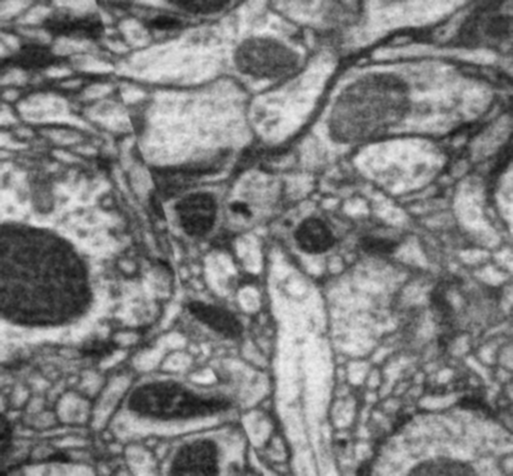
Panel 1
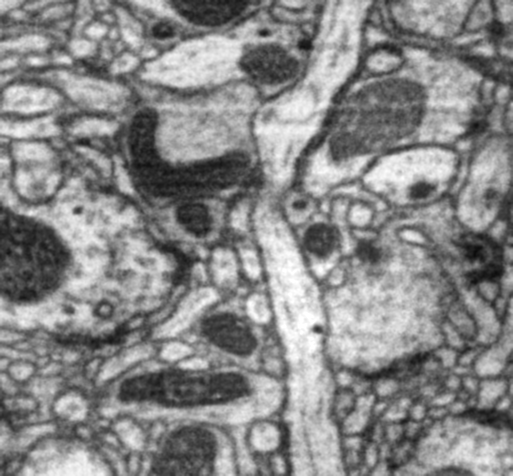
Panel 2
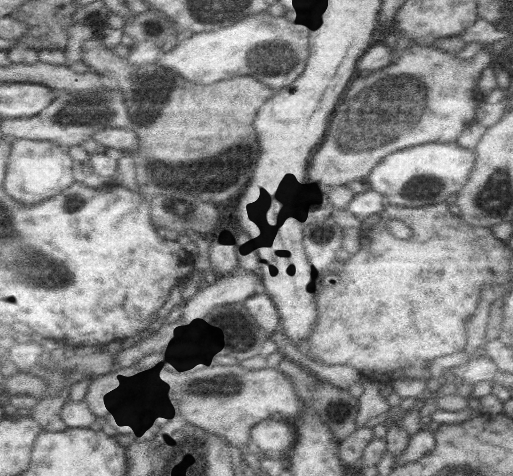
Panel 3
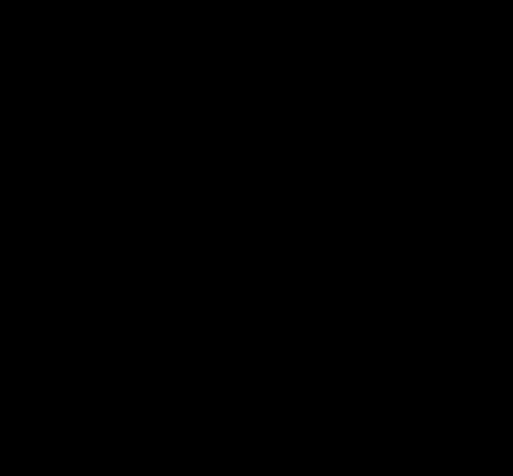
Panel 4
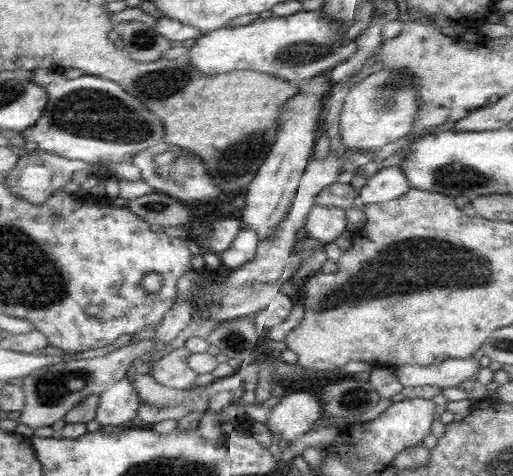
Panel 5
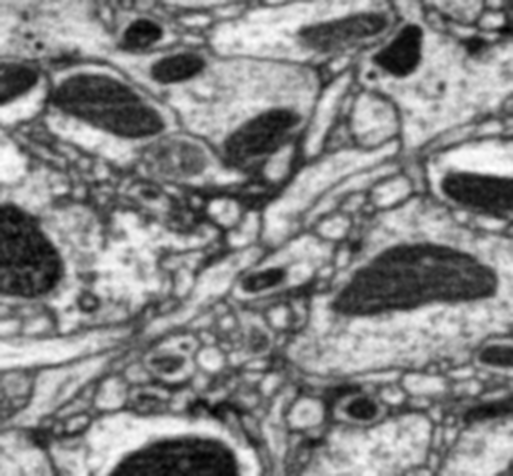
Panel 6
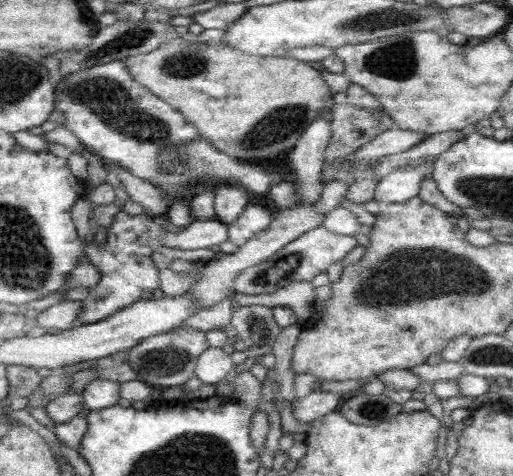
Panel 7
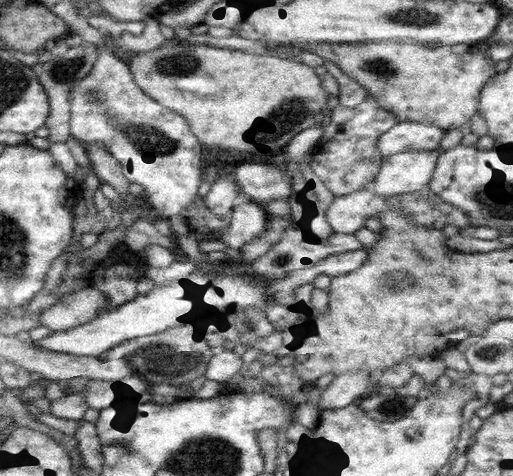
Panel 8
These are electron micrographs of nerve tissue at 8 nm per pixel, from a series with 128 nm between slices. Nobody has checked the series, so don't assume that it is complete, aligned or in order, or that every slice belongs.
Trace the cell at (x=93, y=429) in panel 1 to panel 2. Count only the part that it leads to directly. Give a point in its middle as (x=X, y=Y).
(x=114, y=367)

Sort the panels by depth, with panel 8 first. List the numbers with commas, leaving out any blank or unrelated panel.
8, 7, 6, 5, 3, 2, 1

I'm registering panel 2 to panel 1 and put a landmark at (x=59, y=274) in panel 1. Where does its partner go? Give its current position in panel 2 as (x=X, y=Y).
(x=54, y=262)

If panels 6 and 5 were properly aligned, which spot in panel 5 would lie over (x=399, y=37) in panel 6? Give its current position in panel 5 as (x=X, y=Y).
(x=401, y=27)

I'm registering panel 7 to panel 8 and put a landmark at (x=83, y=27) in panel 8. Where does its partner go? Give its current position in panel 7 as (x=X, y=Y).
(x=94, y=25)

